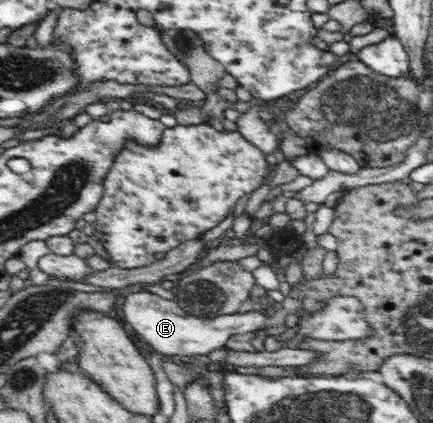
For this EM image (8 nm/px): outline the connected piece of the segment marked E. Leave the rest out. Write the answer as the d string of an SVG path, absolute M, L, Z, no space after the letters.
M137 289L126 296L122 312L123 321L128 322L155 352L162 355L208 356L217 349L226 348L228 339L235 334L258 331L266 324L266 316L255 311L203 320L186 313L175 301Z

